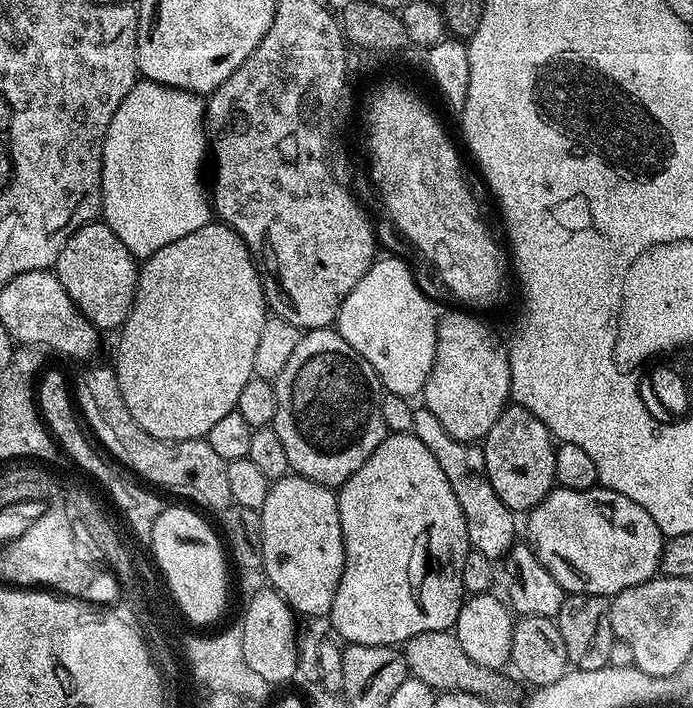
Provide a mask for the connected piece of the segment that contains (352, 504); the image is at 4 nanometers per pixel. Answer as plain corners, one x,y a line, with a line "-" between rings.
393,432
385,435
384,441
377,446
374,454
370,454
370,458
366,458
366,462
362,462
362,466
358,466
355,474
346,483
340,485
336,501
342,522
344,569
342,570
342,578
338,582
338,590
334,594
332,608
327,614
327,619
332,620
333,630
337,632
335,635
345,645
403,646
408,643
410,638
414,638
418,634
426,634
430,630
449,631
455,625
460,613
462,597
465,595
462,586
462,562
464,555
470,550
470,545
462,506
458,506
458,498
454,498
454,490
450,490
450,482
446,482
446,474
442,474
434,454
430,454
430,450
426,450
426,446
422,446
422,442
418,442
418,438
411,432

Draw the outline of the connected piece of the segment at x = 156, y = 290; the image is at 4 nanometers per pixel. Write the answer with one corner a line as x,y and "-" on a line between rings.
210,222
202,226
202,230
194,230
194,234
186,234
186,238
178,238
178,242
170,242
170,246
162,246
158,254
149,256
139,265
136,278
136,293
130,314
126,322
119,328
120,341
116,344
116,381
118,390
122,390
122,402
126,402
126,410
130,410
130,418
159,440
198,440
207,437
208,431
226,414
235,412
236,403
246,387
246,382
254,375
254,349
258,346
258,338
262,335
262,326
268,320
270,309
264,298
264,282
260,279
256,265
244,240
233,228
223,222

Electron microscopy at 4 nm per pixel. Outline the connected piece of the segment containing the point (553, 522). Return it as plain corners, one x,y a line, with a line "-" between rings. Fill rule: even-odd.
556,486
545,500
538,502
538,506
527,513
526,520
527,543
531,544
534,554
538,554
538,562
554,574
554,582
558,582
565,593
611,598
630,586
653,579
660,572
666,538
662,530
658,530
658,522
654,522
654,518
650,518
650,514
646,514
646,510
642,510
641,504
633,497
623,496
603,486
586,490

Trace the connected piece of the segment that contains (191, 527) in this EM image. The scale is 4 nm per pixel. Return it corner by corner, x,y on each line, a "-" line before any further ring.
164,506
153,522
152,545
161,557
168,572
170,585
176,588
176,597
184,604
188,617
210,620
215,617
218,606
230,598
228,591
228,566
226,548
221,537
203,520
201,513
192,506
170,508

